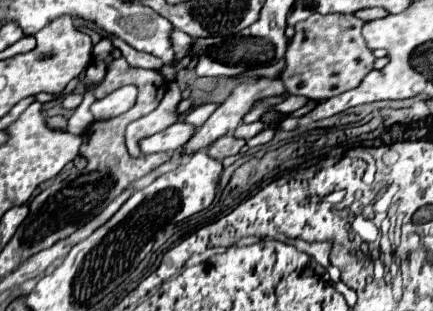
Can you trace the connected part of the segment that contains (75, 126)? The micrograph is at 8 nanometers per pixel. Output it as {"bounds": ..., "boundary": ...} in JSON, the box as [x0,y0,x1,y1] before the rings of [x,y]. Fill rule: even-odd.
{"bounds":[68,90,96,134],"boundary":[[[86,90],[84,92],[84,100],[82,104],[74,110],[74,114],[68,118],[68,128],[72,134],[84,134],[86,128],[94,122],[92,114],[90,114],[90,104],[96,100],[94,92],[92,90]]]}

